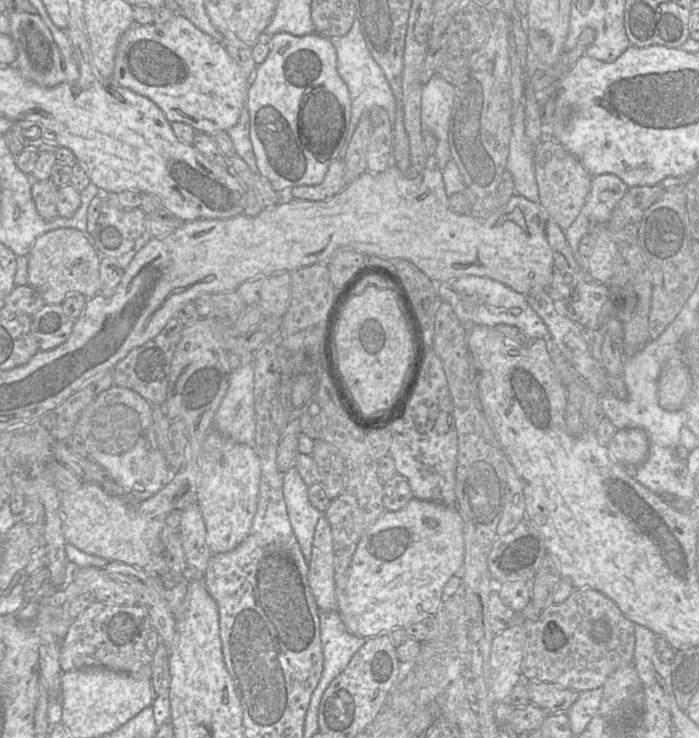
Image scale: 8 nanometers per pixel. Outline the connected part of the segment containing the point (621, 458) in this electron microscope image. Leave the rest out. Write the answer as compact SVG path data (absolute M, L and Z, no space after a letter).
M623 428L617 429L606 446L611 460L628 470L637 467L647 458L649 439L640 428Z

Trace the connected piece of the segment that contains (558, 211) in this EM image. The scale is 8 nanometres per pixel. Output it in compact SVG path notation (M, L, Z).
M544 140L536 146L534 171L539 189L540 205L547 211L549 217L563 231L566 231L586 203L593 175L563 145L554 140Z

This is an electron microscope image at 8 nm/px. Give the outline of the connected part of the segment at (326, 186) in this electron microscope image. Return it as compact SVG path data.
M337 159L330 164L324 180L318 185L297 186L289 191L293 199L322 201L328 200L341 192L346 184L345 164Z

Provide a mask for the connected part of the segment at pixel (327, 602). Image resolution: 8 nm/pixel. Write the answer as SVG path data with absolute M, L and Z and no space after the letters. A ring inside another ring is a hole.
M321 515L315 528L312 556L308 563L308 583L319 610L337 610L333 539L324 515Z

